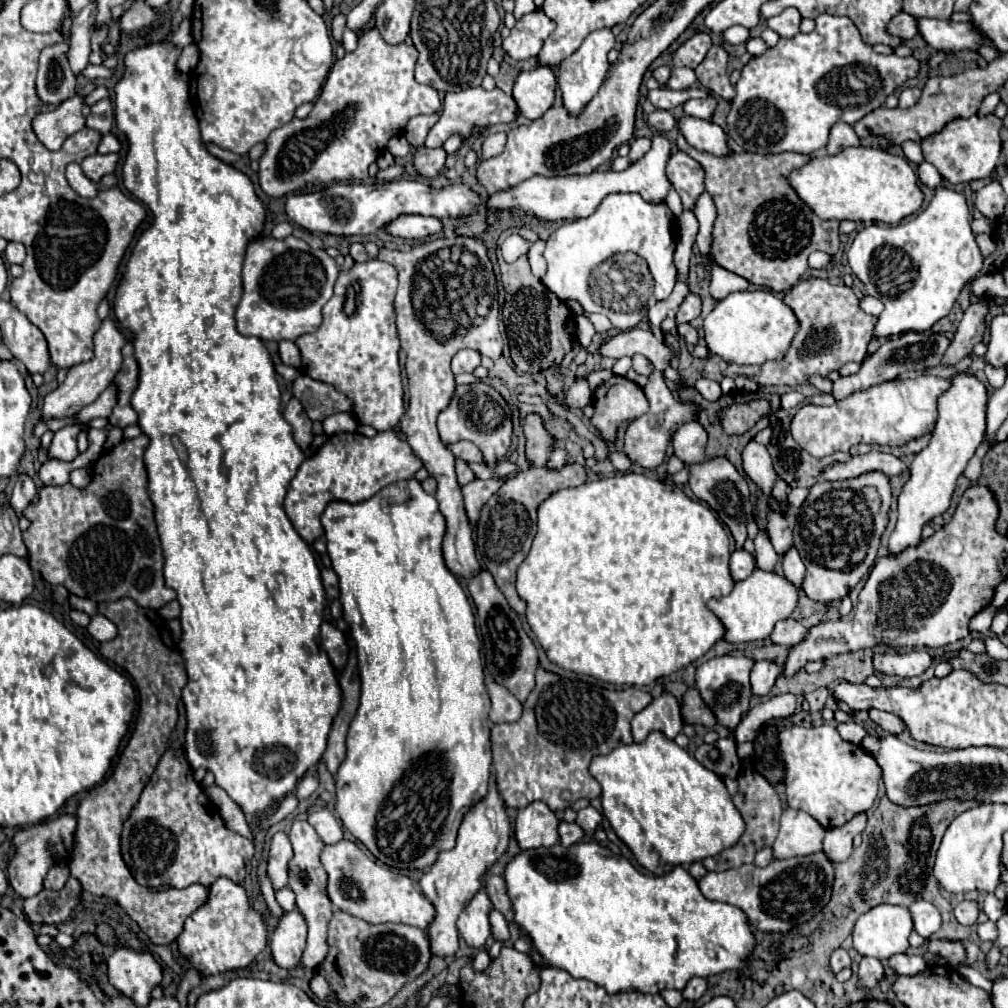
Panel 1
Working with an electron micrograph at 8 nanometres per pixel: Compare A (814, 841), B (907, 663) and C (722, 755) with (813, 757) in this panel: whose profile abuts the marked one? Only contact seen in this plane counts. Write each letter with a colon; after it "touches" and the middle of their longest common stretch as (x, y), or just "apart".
A: touches (809, 814)
B: apart
C: apart

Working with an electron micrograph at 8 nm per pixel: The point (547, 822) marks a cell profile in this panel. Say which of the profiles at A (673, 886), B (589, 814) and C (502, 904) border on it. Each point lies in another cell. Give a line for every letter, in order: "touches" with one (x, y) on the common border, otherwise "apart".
A: touches (540, 846)
B: apart
C: apart

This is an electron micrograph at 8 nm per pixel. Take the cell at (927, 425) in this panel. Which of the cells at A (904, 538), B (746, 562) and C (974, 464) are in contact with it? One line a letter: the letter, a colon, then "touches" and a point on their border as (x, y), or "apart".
A: touches (936, 405)
B: apart
C: apart

